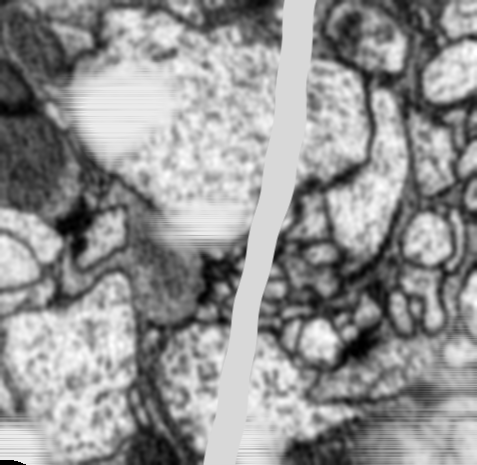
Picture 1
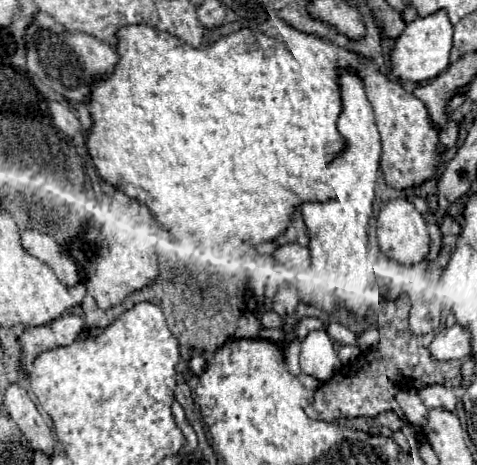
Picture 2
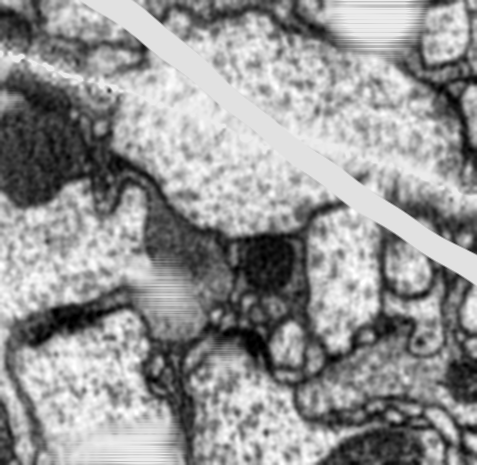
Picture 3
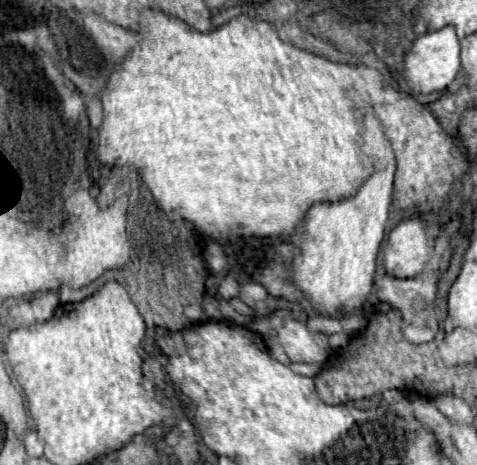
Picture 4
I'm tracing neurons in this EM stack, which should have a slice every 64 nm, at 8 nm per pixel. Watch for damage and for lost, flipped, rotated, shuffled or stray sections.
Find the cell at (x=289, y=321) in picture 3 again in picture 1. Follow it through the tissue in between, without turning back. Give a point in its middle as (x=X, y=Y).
(x=319, y=345)

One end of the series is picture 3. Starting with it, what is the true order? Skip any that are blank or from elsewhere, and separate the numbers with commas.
3, 4, 2, 1

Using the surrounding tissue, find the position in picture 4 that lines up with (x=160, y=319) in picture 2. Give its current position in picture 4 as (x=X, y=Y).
(x=126, y=297)

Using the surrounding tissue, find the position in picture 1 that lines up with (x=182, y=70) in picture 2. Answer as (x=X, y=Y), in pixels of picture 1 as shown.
(x=184, y=48)

